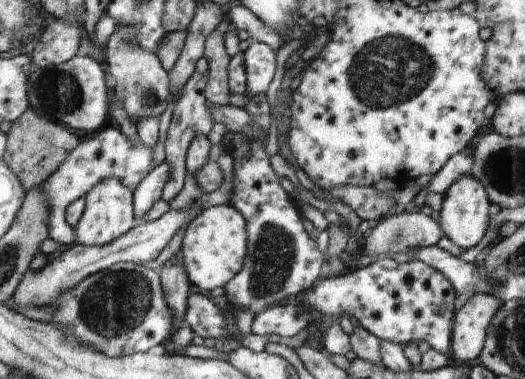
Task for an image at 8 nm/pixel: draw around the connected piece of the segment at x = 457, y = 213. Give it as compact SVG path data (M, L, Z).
M470 174L462 175L454 184L450 184L443 197L442 208L439 213L442 230L445 230L446 238L449 238L462 250L476 246L484 238L490 222L488 210L490 210L492 200L489 198L485 186L482 186L482 183Z

